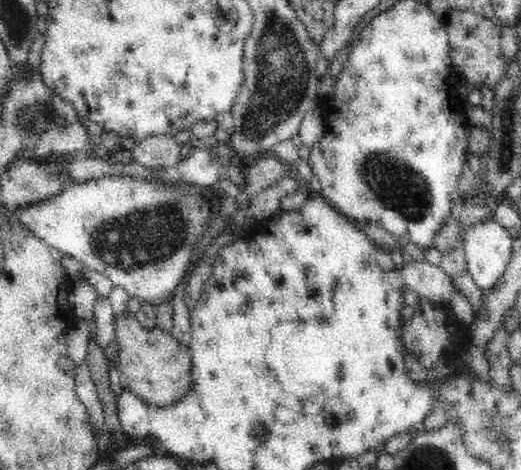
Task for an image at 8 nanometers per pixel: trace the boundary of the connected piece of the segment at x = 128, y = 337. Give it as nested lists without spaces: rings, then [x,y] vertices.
[[[135,313],[115,315],[115,340],[120,345],[120,356],[115,367],[123,378],[127,390],[150,405],[167,407],[181,401],[192,389],[194,365],[192,351],[182,346],[170,332],[156,327],[146,330],[136,320]]]

